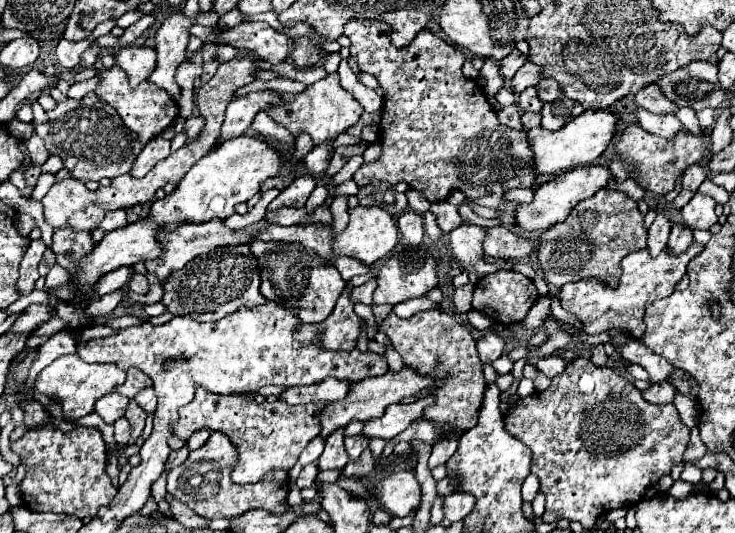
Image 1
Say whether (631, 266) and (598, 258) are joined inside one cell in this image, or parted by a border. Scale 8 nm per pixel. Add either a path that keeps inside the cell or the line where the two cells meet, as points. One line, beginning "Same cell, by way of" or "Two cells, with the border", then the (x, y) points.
Two cells, with the border (618, 283), (621, 275), (620, 263), (622, 262), (622, 259), (625, 259), (628, 255), (630, 255), (630, 253), (637, 253), (638, 251), (642, 250)

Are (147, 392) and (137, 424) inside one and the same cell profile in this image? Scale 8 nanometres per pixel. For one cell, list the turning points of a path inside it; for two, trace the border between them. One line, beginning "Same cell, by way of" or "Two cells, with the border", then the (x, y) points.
Two cells, with the border (134, 398), (138, 402), (138, 405), (141, 405), (142, 409), (144, 409), (144, 411), (147, 413)

